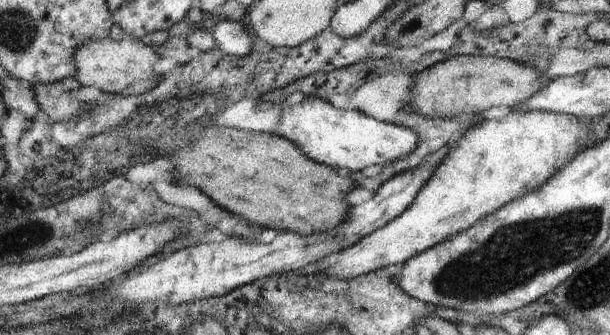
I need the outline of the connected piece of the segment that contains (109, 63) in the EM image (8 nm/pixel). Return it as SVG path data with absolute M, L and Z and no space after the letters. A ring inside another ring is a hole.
M112 38L88 39L80 47L76 47L72 59L76 65L76 79L82 87L97 87L104 93L112 95L140 95L148 89L156 87L159 75L154 73L154 63L158 57L156 49L144 45L140 38L123 39L114 41Z

